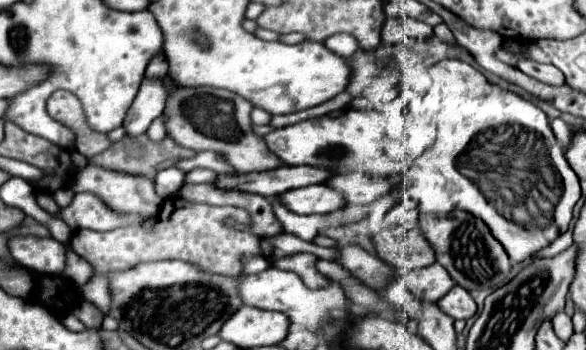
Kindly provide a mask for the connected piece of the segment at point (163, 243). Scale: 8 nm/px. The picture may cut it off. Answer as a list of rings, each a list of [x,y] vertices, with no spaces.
[[[170,197],[162,203],[162,211],[158,213],[158,221],[152,229],[124,227],[124,229],[114,229],[108,233],[96,233],[96,231],[86,231],[86,229],[74,231],[70,239],[70,247],[74,249],[74,253],[90,261],[94,267],[92,279],[80,289],[80,293],[84,295],[86,301],[94,303],[102,313],[108,313],[110,311],[110,287],[108,287],[110,271],[126,271],[140,263],[164,261],[164,259],[182,259],[210,273],[238,277],[242,273],[242,261],[246,257],[262,255],[260,237],[250,233],[248,229],[244,231],[226,229],[222,225],[226,217],[234,217],[238,223],[250,225],[248,211],[242,211],[240,207],[214,207],[214,205],[190,203],[182,197]]]

